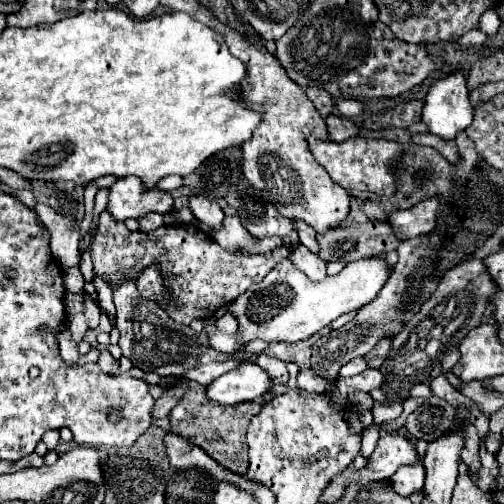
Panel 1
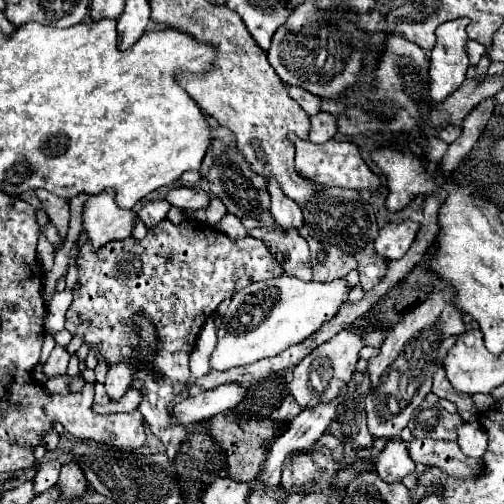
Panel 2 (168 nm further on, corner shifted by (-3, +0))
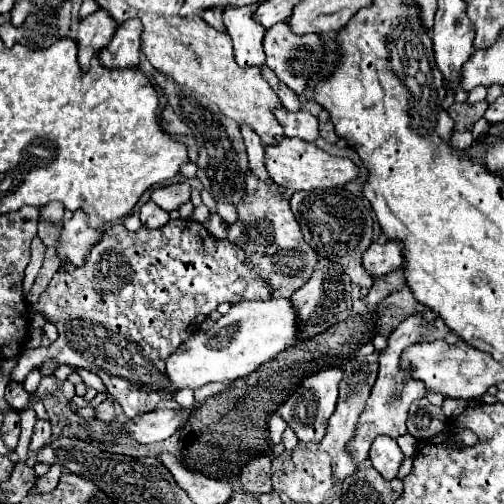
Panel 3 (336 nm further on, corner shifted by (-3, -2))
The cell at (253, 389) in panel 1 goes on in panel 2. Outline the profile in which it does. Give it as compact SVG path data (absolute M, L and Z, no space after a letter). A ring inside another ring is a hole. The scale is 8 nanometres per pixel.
M227 383L227 385L219 385L215 389L203 391L195 397L187 397L179 403L175 403L171 417L173 417L173 425L191 425L195 421L203 421L203 419L211 419L217 413L229 411L235 405L239 405L239 401L243 401L245 397L245 387L237 385L237 383Z

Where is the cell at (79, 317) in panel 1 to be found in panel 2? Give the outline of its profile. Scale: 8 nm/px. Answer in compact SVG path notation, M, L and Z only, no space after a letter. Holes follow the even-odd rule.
M55 347L47 359L47 363L43 365L43 375L47 379L55 377L55 375L65 375L67 371L67 363L69 363L69 353L63 347Z

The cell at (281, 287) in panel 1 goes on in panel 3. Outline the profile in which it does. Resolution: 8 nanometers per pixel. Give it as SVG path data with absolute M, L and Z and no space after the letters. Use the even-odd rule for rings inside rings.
M269 297L265 301L233 303L229 313L221 315L209 331L197 331L167 359L167 375L177 389L201 387L211 381L235 381L251 375L259 365L275 359L287 347L301 341L301 321L295 305L287 297Z

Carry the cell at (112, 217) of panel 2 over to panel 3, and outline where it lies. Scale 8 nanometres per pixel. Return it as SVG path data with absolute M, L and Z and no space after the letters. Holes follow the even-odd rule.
M79 209L73 213L73 217L67 223L63 223L61 245L57 247L57 253L61 255L63 261L71 261L77 267L81 267L91 247L101 239L103 239L103 231L91 227L87 221L87 213Z

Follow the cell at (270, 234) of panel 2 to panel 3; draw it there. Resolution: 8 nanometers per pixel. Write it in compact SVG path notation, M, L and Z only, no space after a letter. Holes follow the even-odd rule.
M251 171L247 173L247 195L237 205L239 219L229 225L229 241L247 251L247 261L273 285L273 295L291 297L309 277L319 255L303 241L301 227L289 209L289 203L281 199L275 187L259 181Z

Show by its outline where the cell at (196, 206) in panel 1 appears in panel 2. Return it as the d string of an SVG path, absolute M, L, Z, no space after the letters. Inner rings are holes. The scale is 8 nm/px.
M179 185L179 187L173 187L165 199L173 205L173 207L179 207L183 211L189 211L189 209L205 209L209 205L209 193L201 187L191 187L191 185Z

